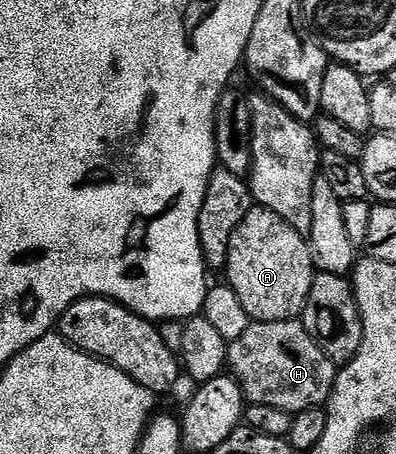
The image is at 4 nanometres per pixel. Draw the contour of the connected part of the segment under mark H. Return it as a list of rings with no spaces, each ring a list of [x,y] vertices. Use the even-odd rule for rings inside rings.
[[[302,319],[252,322],[241,338],[227,345],[227,368],[241,386],[247,404],[277,406],[292,414],[323,408],[331,399],[337,365],[313,342]]]

